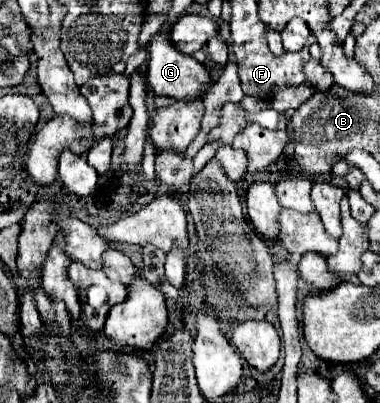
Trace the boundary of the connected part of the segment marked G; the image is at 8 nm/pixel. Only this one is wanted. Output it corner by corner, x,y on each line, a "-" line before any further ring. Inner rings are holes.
157,33
149,41
149,69
147,69
149,87
157,95
169,95
179,99
195,99
205,91
205,83
209,83
209,71
195,61
191,55
183,55
171,41
169,33

